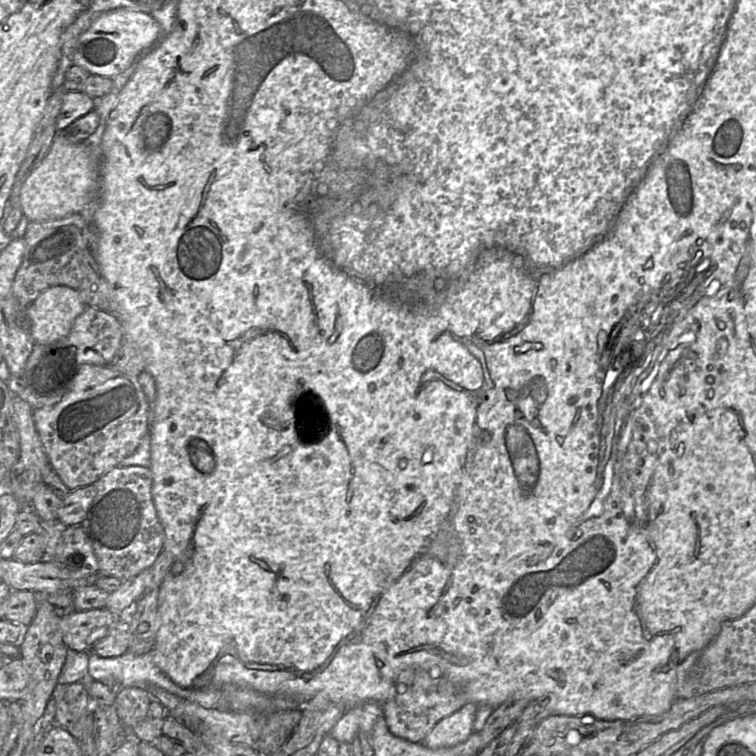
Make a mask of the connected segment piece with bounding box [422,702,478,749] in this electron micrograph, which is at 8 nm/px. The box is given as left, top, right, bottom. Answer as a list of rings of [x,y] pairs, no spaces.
[[[467,702],[451,715],[441,719],[422,744],[430,749],[454,747],[467,741],[473,732],[478,705]]]

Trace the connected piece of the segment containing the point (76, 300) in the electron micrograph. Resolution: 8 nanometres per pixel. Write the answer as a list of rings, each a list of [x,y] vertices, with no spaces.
[[[54,286],[44,290],[26,308],[35,345],[52,344],[65,338],[85,307],[75,289]]]

